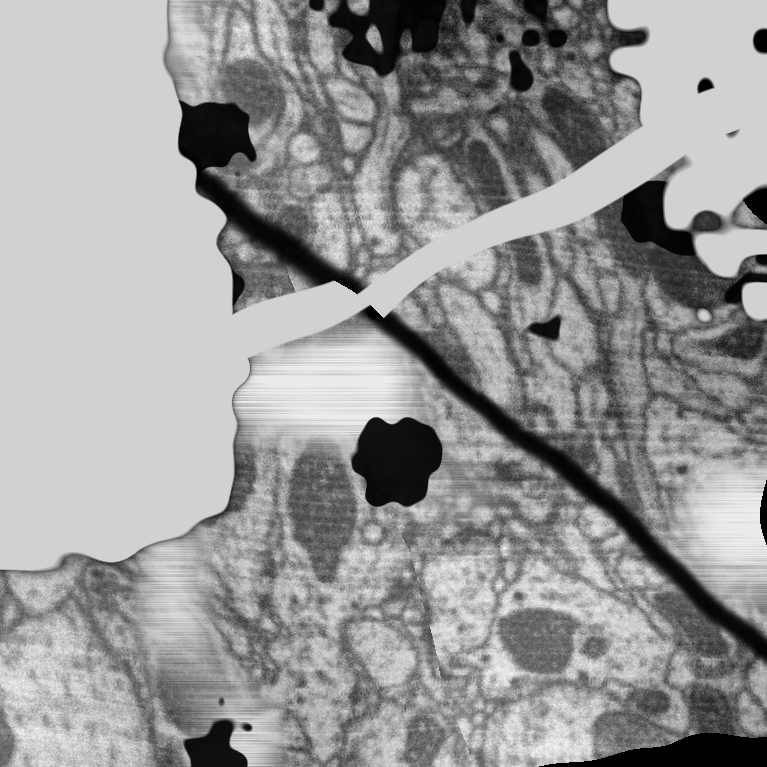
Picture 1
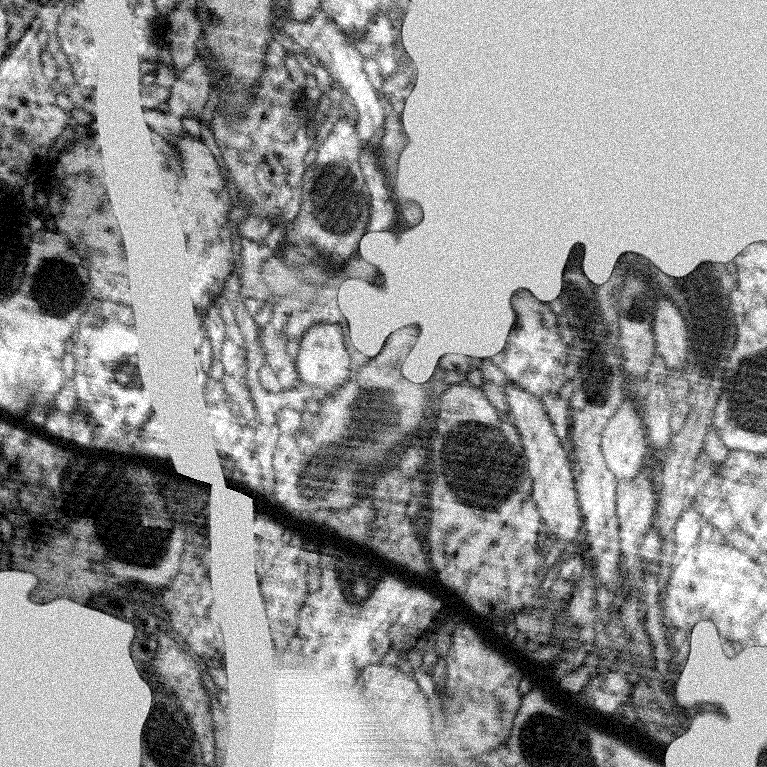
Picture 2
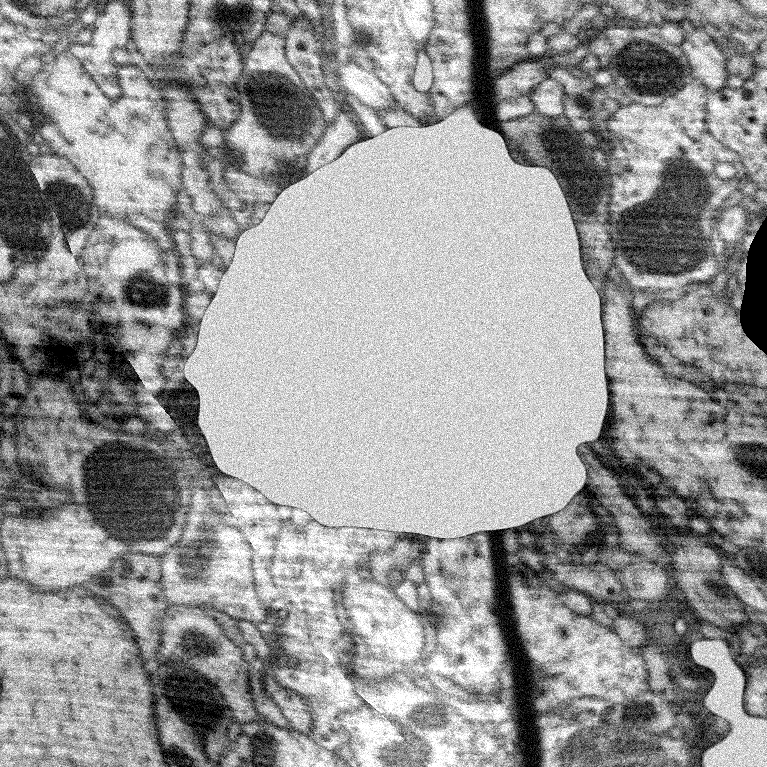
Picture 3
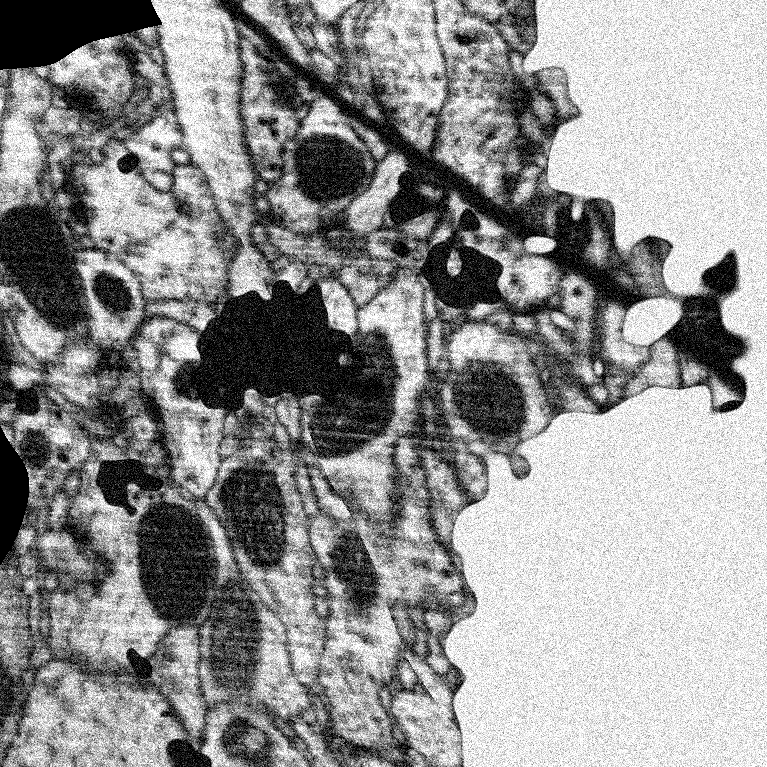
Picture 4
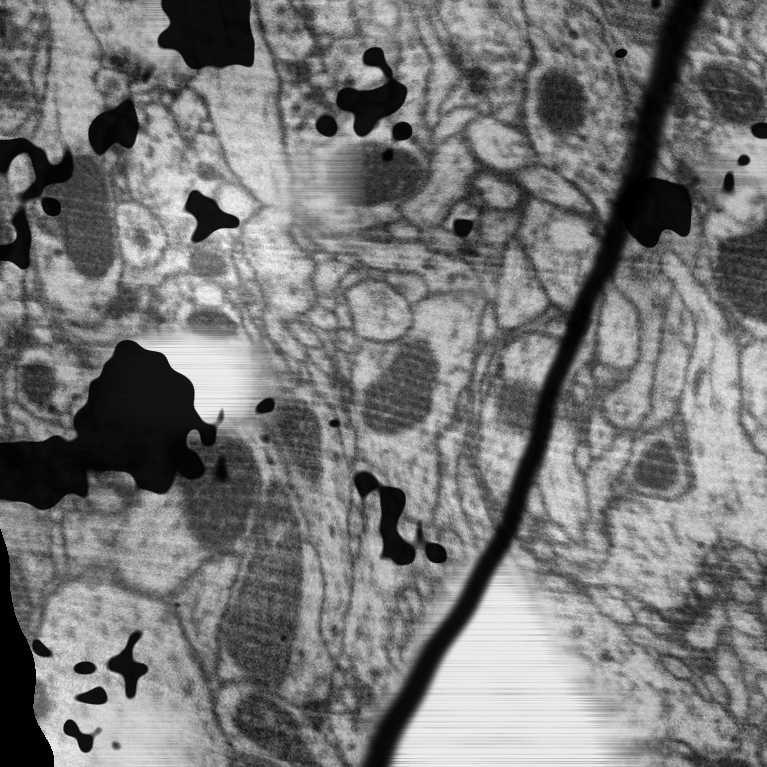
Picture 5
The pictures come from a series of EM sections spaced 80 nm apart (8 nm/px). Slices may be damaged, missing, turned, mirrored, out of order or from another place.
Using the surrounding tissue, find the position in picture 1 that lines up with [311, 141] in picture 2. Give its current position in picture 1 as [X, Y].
[214, 42]

